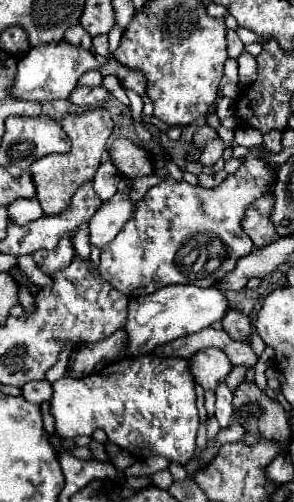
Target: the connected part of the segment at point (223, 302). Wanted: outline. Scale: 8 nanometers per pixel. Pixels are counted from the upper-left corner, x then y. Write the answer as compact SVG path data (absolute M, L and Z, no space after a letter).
M195 284L185 286L165 286L153 294L129 300L129 316L125 322L125 332L129 334L129 354L143 356L153 348L171 342L175 338L195 334L213 322L221 320L229 310L229 302L219 288L199 288Z

